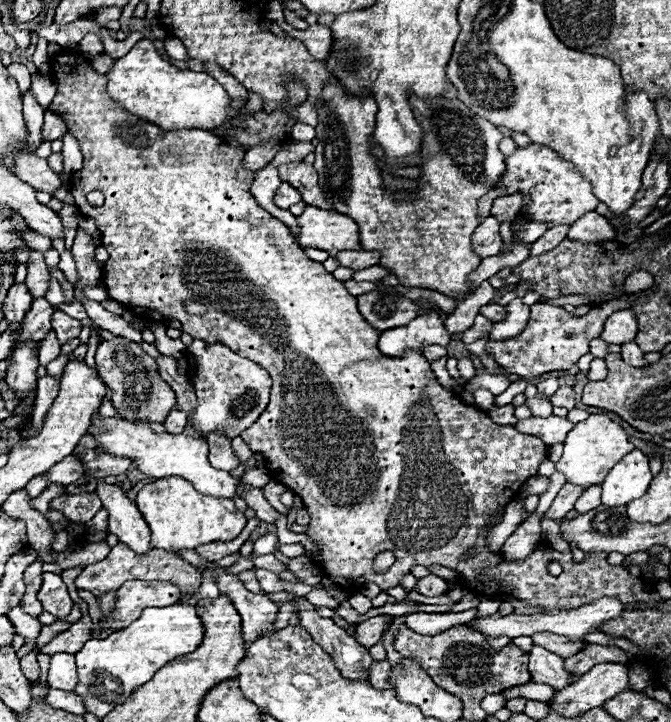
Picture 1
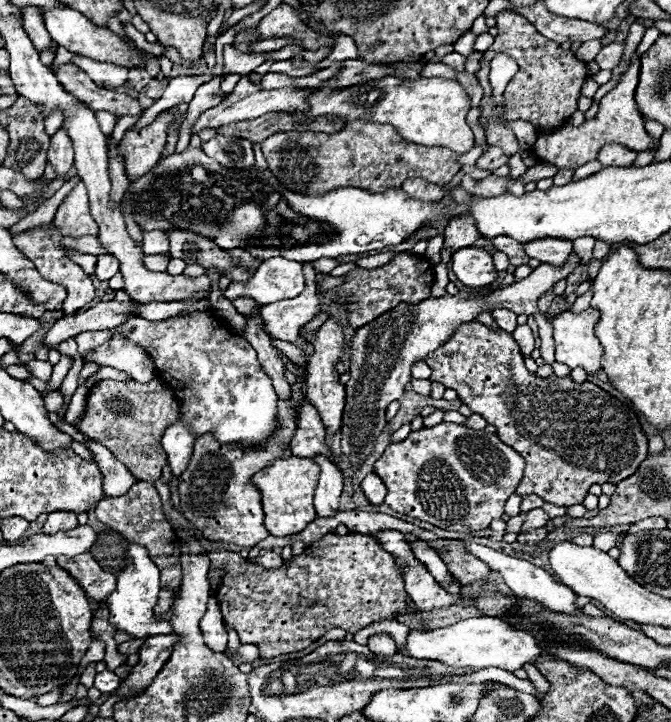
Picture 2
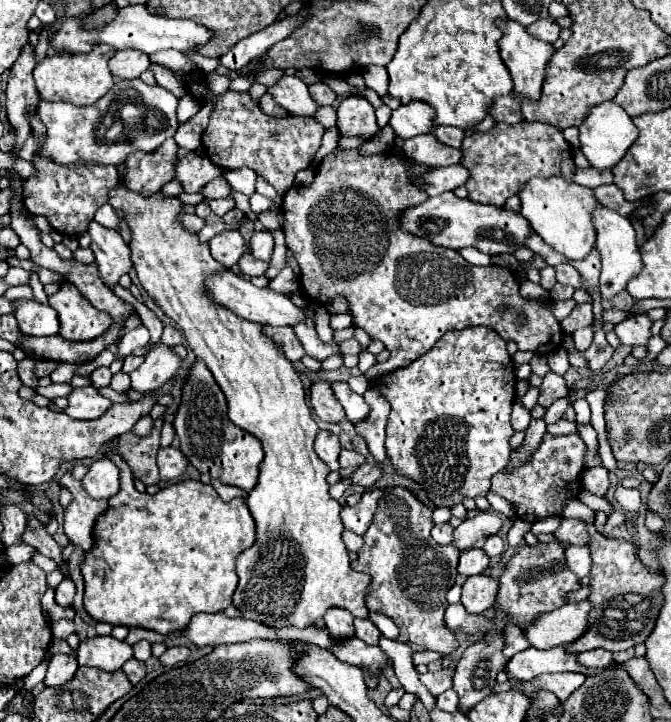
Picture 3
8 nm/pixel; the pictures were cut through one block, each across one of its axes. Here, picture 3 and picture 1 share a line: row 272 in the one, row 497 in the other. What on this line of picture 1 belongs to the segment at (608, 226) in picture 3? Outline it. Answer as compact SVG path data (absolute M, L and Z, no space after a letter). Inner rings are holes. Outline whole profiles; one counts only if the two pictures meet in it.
M634 448L626 454L606 476L602 482L602 504L606 506L622 506L636 496L644 494L652 482L652 472L648 464L648 456Z

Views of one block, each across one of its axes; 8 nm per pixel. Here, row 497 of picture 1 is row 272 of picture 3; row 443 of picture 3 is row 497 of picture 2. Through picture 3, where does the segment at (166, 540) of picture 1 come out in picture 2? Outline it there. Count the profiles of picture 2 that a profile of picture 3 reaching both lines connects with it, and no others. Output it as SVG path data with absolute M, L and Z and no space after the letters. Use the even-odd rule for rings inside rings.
M276 458L268 468L260 470L252 476L252 484L258 488L264 506L264 524L268 532L276 538L284 538L290 534L302 532L314 518L314 488L320 476L320 468L310 458Z

